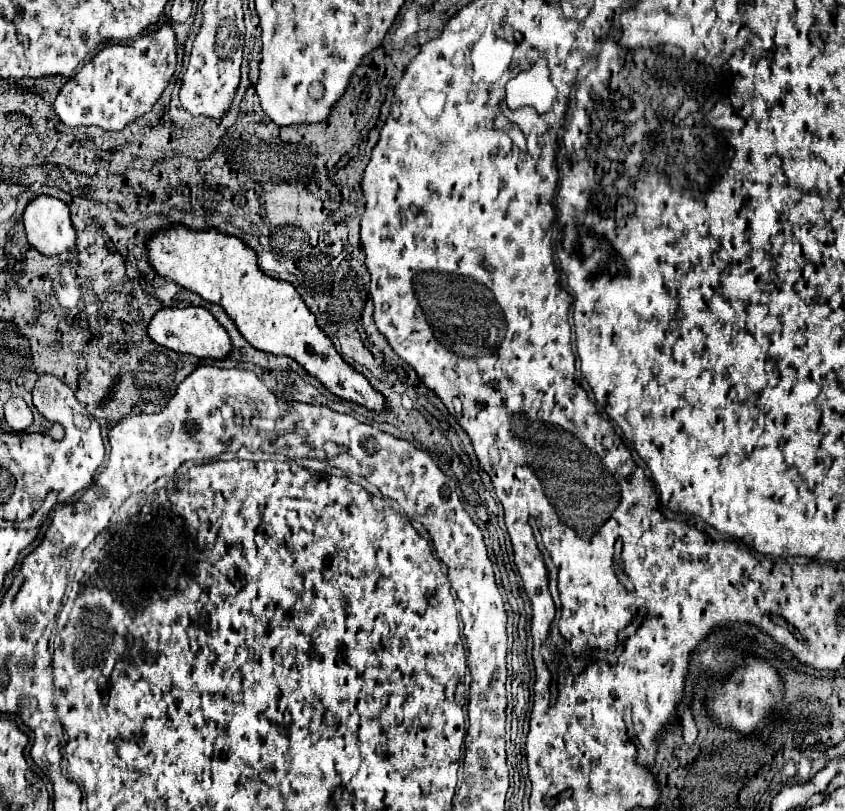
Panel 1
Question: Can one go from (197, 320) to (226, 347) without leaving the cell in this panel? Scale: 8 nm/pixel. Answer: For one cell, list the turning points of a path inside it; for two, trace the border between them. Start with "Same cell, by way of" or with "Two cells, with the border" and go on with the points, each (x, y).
Same cell, by way of (209, 337)

